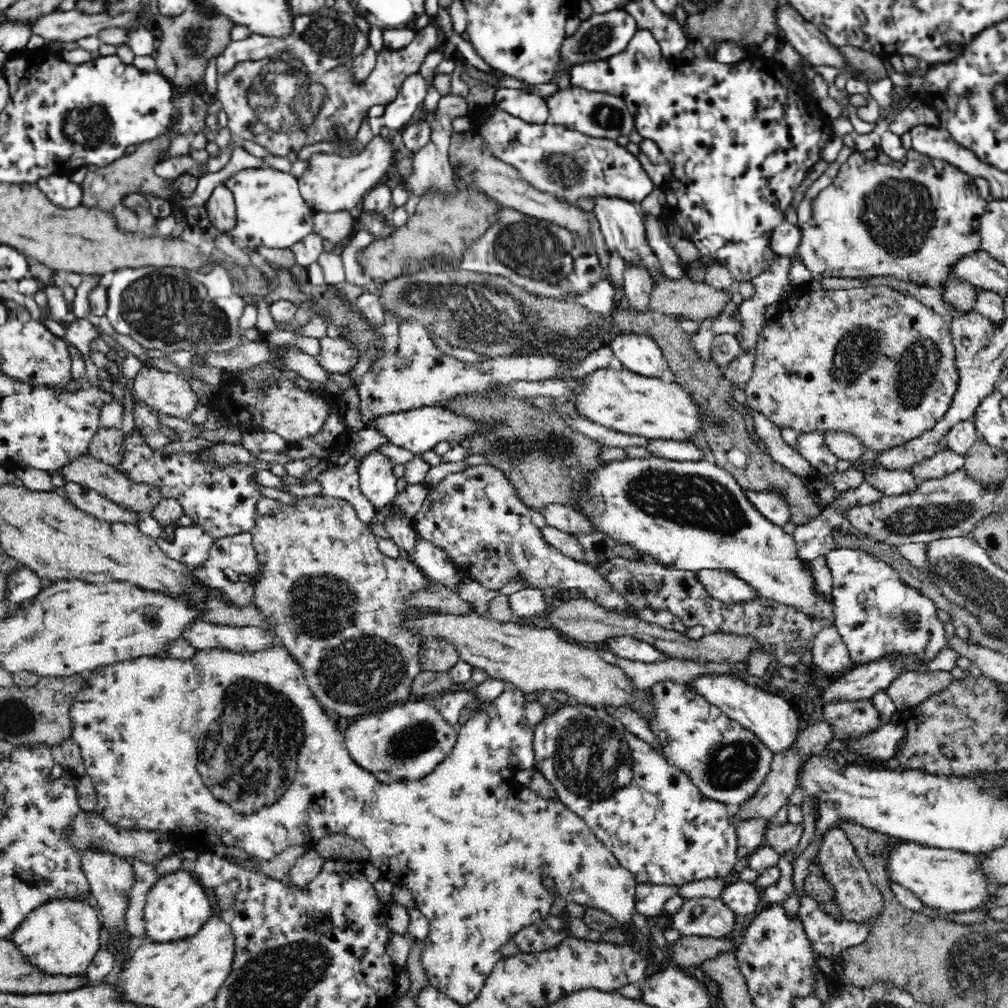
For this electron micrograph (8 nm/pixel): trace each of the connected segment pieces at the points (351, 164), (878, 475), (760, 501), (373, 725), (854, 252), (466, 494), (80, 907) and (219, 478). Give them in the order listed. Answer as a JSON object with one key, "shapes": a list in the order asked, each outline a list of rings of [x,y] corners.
{"shapes":[[[[376,136],[362,150],[348,154],[328,153],[315,154],[309,161],[307,170],[297,180],[300,193],[313,209],[322,212],[346,211],[355,213],[363,198],[384,182],[388,170],[394,166],[393,142],[398,136]]],[[[874,469],[867,474],[867,482],[888,496],[909,495],[919,487],[917,477],[911,471]]],[[[740,486],[740,489],[744,491],[744,495],[746,495],[752,508],[758,511],[758,514],[762,515],[769,523],[782,529],[782,526],[790,521],[790,511],[786,507],[786,501],[780,499],[780,495],[768,491],[745,490],[743,486]]],[[[414,701],[405,705],[389,706],[386,711],[370,713],[353,718],[353,722],[343,733],[344,747],[356,765],[365,771],[388,772],[391,780],[404,782],[423,779],[431,774],[454,748],[456,730],[442,716],[432,701]]],[[[879,148],[870,152],[855,151],[848,160],[840,167],[834,182],[825,190],[822,190],[813,199],[812,219],[814,226],[802,224],[803,237],[800,244],[800,255],[805,267],[812,272],[815,282],[836,276],[836,278],[863,278],[864,276],[888,276],[891,274],[900,280],[913,280],[914,282],[927,282],[930,286],[942,286],[946,279],[945,269],[948,264],[957,260],[962,254],[973,252],[980,247],[980,235],[977,234],[980,228],[982,215],[985,213],[989,199],[980,197],[974,180],[968,174],[962,173],[958,168],[942,160],[933,160],[916,152],[912,148],[906,150],[905,158],[893,160],[887,157]]],[[[476,465],[464,472],[455,472],[433,485],[420,512],[411,520],[416,540],[426,541],[444,551],[463,580],[480,582],[488,590],[501,590],[512,580],[522,580],[526,588],[543,591],[556,588],[557,592],[580,590],[581,596],[600,604],[608,610],[624,610],[627,603],[610,589],[606,579],[584,560],[566,556],[556,547],[548,544],[540,529],[532,522],[526,501],[519,495],[519,489],[503,469],[496,465]]],[[[70,899],[53,900],[32,911],[24,922],[8,937],[26,963],[37,970],[37,974],[64,976],[81,975],[95,954],[100,951],[98,932],[100,932],[99,909],[92,901],[76,902]]],[[[136,430],[132,436],[125,436],[124,460],[116,467],[134,480],[161,484],[164,496],[180,501],[185,520],[201,526],[218,539],[248,532],[254,524],[254,502],[259,496],[259,485],[251,481],[254,470],[245,463],[238,463],[229,469],[218,469],[214,465],[200,464],[184,453],[176,453],[165,459],[161,451],[154,453],[144,445]]]]}

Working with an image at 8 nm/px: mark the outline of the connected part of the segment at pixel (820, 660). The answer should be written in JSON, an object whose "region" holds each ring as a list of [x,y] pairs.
{"region":[[[834,627],[824,628],[816,634],[811,651],[812,664],[826,674],[846,674],[855,668],[844,641],[837,635],[837,629]]]}

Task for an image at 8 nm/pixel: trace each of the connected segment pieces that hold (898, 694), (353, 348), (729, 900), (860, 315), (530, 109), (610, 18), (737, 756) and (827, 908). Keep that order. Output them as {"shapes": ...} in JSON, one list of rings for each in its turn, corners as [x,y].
{"shapes":[[[[914,670],[900,673],[884,688],[884,693],[890,697],[894,706],[906,709],[920,704],[929,693],[937,692],[952,680],[950,671],[938,671],[931,675],[918,673]]],[[[331,334],[319,339],[321,351],[318,361],[330,372],[348,374],[354,370],[361,357],[361,349],[348,338]]],[[[746,881],[730,882],[722,888],[718,901],[722,901],[734,915],[756,913],[758,908],[762,906],[762,904],[758,904],[758,899],[756,899],[758,889]]],[[[885,286],[837,290],[812,287],[811,291],[803,296],[789,296],[787,299],[778,300],[774,320],[764,322],[760,332],[757,333],[755,350],[754,360],[752,360],[753,372],[746,386],[745,396],[747,402],[754,406],[758,413],[780,427],[790,427],[797,432],[834,430],[850,433],[860,441],[862,450],[880,451],[892,448],[930,430],[934,422],[940,420],[942,414],[948,410],[950,399],[957,392],[958,373],[954,365],[956,355],[954,355],[952,341],[950,341],[948,319],[913,296]]],[[[495,87],[492,102],[528,123],[546,122],[549,118],[544,98],[534,95],[526,89]]],[[[623,8],[594,13],[589,19],[580,23],[579,29],[572,37],[567,37],[563,42],[561,59],[566,63],[566,68],[576,62],[588,62],[588,60],[602,60],[605,57],[622,52],[635,38],[636,31],[640,30],[636,18],[628,14]]],[[[660,681],[644,695],[642,717],[658,742],[658,753],[706,797],[732,808],[762,784],[773,754],[752,732],[712,704],[691,683]]],[[[817,856],[810,860],[806,870],[808,870],[808,874],[804,878],[803,892],[810,895],[818,903],[818,908],[822,909],[836,923],[850,921],[845,920],[838,900],[837,888],[826,875],[824,864],[817,861]]]]}

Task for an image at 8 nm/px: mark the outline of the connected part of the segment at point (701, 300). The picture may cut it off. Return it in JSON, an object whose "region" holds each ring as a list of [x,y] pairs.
{"region":[[[664,278],[649,294],[649,310],[674,319],[701,322],[716,316],[730,296],[730,293],[720,292],[705,282],[696,283],[688,278],[677,281]]]}

